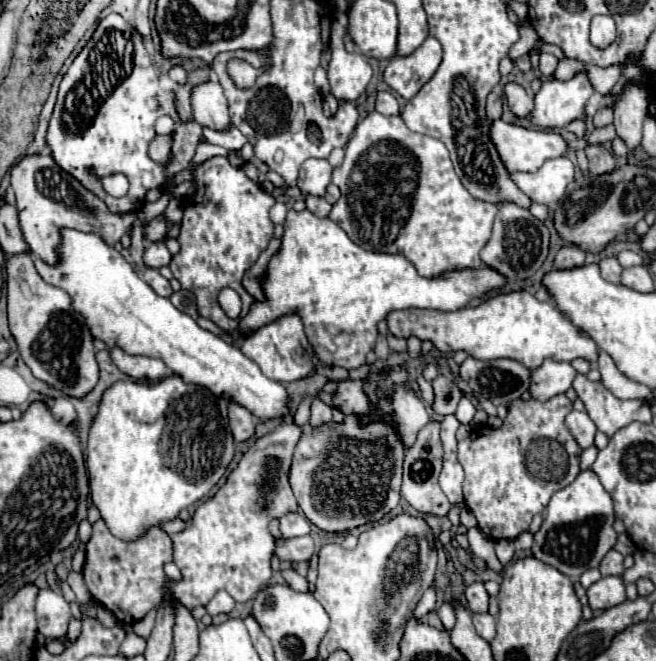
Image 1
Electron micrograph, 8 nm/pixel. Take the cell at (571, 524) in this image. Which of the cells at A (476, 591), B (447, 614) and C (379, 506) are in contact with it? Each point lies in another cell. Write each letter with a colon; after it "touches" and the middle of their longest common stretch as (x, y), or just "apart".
A: apart
B: apart
C: apart

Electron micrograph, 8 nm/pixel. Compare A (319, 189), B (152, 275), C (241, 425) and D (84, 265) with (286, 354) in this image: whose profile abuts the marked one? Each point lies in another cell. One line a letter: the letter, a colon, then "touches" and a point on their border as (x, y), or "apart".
A: apart
B: apart
C: apart
D: touches (258, 366)

